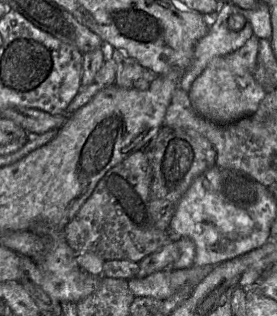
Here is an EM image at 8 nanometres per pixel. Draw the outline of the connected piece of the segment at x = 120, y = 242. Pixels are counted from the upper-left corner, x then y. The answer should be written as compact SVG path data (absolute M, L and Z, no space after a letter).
M142 150L136 151L112 167L98 182L90 197L64 228L64 236L68 245L76 254L93 253L104 261L129 260L139 264L146 256L172 241L175 237L170 231L158 229L149 212L148 199L152 179L152 168Z

